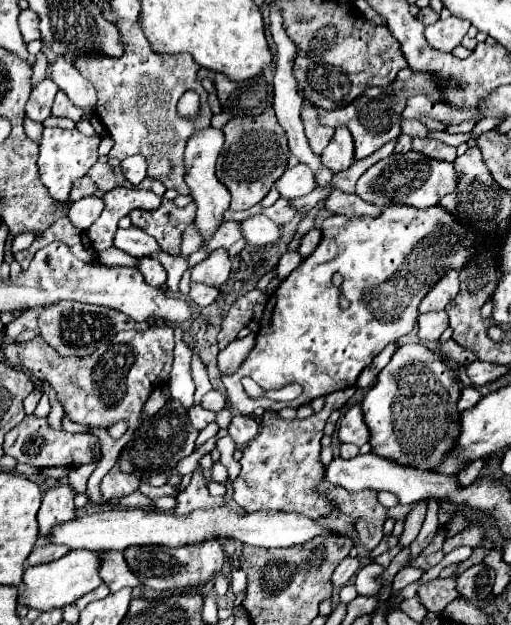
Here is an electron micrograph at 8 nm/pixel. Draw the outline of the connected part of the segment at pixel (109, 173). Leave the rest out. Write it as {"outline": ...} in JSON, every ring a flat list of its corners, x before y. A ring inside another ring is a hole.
{"outline":[[95,163,89,169,89,177,97,183,101,193,107,193,115,187,133,187,121,173,119,167,111,167,109,163]]}

